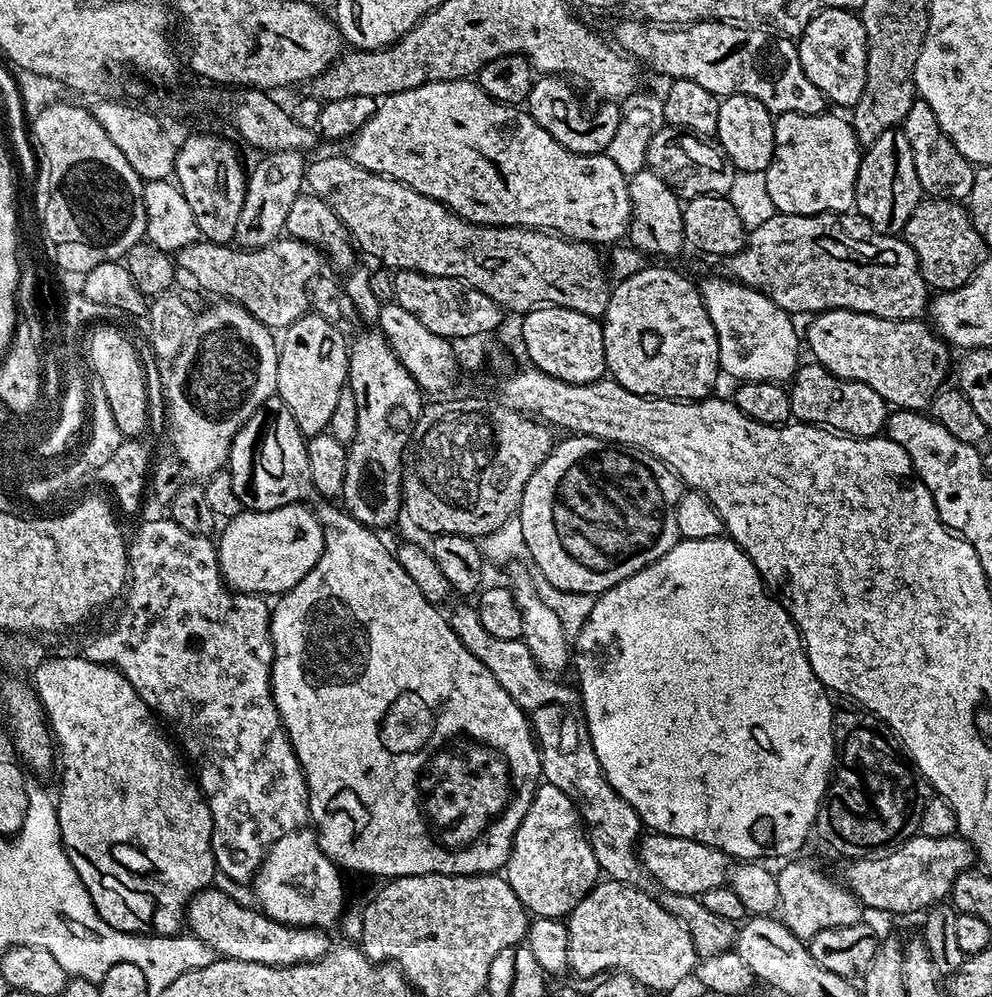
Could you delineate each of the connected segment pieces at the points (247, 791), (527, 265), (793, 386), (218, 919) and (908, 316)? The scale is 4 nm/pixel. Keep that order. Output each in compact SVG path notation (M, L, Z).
M172 519L148 520L127 541L128 566L130 569L130 583L123 597L124 609L116 620L116 625L109 632L90 641L82 648L82 655L90 662L110 664L118 669L125 678L134 686L134 690L148 703L157 717L161 716L172 727L171 735L180 739L179 747L188 751L187 759L196 763L195 775L198 777L200 791L204 793L204 799L208 801L208 809L212 815L212 853L216 859L216 867L219 875L229 876L236 884L247 885L256 875L257 868L268 855L268 849L274 842L278 842L286 834L303 829L309 823L308 814L308 787L304 781L304 771L300 768L298 758L290 746L288 736L284 733L284 727L280 721L278 710L274 706L272 697L272 635L270 634L270 622L272 613L270 604L263 596L254 596L246 592L233 592L220 576L220 559L215 543L211 544L208 536L190 534L190 530L182 530Z
M347 155L324 156L307 165L306 188L317 196L346 226L346 230L361 253L373 256L377 265L388 270L421 272L427 276L445 276L465 280L474 290L482 290L505 313L523 314L531 308L553 304L566 310L578 310L578 314L603 317L612 297L613 285L601 249L580 240L569 240L539 228L494 228L486 224L472 224L463 220L444 204L418 194L410 186L388 176L379 176L358 166Z
M804 362L797 367L796 375L790 381L788 397L793 417L801 424L815 424L845 436L863 438L879 436L885 431L890 405L878 394L857 380L843 380L821 364Z
M209 886L189 900L186 928L191 935L202 938L202 942L209 944L225 960L258 962L281 968L291 964L309 964L321 960L329 952L327 931L318 928L289 928L287 924L279 924L255 907L252 908L219 892L216 886Z
M849 210L845 213L823 212L817 216L799 216L798 214L786 214L785 212L776 212L771 215L766 217L753 232L751 229L747 233L744 248L734 253L727 261L728 269L726 269L726 272L731 279L737 280L739 284L744 284L747 288L753 288L762 294L766 294L766 298L770 298L770 302L777 304L784 312L789 314L797 314L796 312L815 314L817 312L828 312L831 308L841 308L842 310L886 318L887 320L918 320L929 311L930 286L924 280L922 273L920 273L920 263L914 254L914 250L908 245L908 241L899 235L887 236L884 232L874 230L871 222L855 210Z

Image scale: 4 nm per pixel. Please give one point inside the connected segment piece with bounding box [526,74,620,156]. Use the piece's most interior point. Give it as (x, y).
(552, 102)

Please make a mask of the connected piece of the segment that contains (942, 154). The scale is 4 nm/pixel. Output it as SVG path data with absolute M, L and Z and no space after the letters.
M918 98L912 103L902 131L906 134L906 142L910 142L910 150L914 150L914 170L918 170L918 182L923 195L937 200L967 201L970 190L974 190L976 168L962 158L962 154L958 154L958 146L954 146L942 126L938 126L938 117L925 100Z

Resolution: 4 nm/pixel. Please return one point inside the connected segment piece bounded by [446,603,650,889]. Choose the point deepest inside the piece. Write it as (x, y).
(567, 760)

